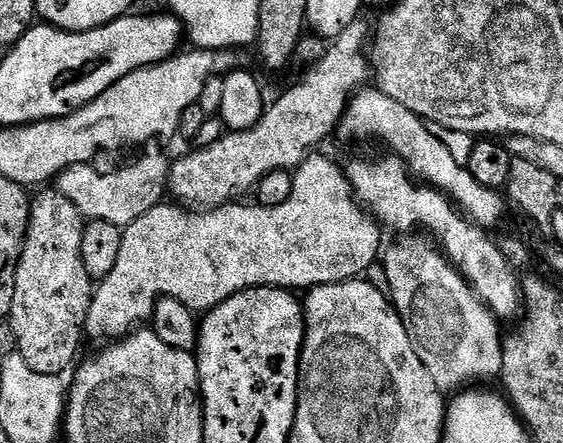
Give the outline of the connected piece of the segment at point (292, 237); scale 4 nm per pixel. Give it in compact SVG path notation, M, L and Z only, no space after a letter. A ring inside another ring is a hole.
M318 155L307 156L298 165L293 173L291 196L275 208L259 207L254 202L231 202L209 210L187 211L177 203L161 202L123 227L116 266L112 266L112 274L105 276L93 293L86 315L85 335L89 339L91 336L101 342L113 342L135 331L141 320L146 322L151 319L159 297L178 299L195 313L205 314L246 288L309 290L325 284L356 280L366 274L362 272L368 271L383 251L383 229L355 200L345 171L337 168L328 157Z

